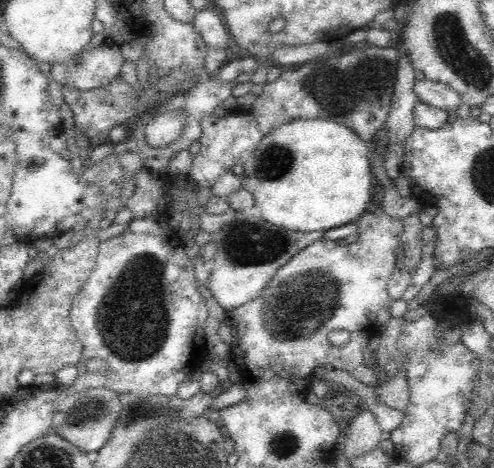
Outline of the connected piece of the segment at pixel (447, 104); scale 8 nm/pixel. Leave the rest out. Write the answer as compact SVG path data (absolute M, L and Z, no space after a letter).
M429 79L416 80L414 93L420 102L427 103L444 111L456 110L461 103L460 94L450 89L446 84L430 81Z

